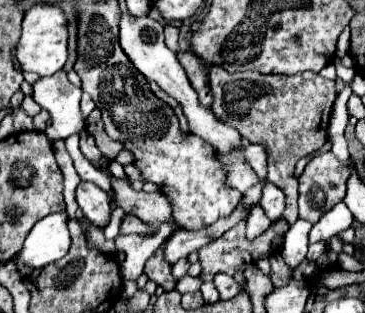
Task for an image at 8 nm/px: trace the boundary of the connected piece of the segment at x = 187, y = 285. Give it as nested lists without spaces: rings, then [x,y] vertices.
[[[185,275],[185,277],[181,277],[179,279],[179,283],[177,283],[177,291],[183,295],[183,293],[193,293],[193,291],[199,291],[199,287],[201,287],[201,279],[199,277],[189,277],[189,275]]]

